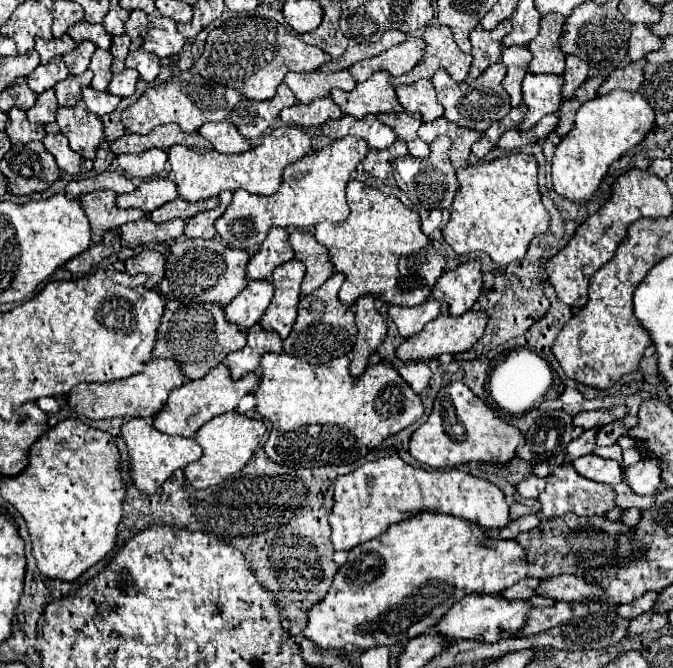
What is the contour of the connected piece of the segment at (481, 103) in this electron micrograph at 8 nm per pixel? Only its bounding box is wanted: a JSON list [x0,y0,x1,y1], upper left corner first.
[432,62,510,132]

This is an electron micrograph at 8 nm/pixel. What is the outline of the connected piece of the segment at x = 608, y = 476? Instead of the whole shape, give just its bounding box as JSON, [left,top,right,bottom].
[572,454,622,486]

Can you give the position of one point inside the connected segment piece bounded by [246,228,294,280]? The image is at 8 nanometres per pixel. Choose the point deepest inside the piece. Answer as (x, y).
(275, 250)

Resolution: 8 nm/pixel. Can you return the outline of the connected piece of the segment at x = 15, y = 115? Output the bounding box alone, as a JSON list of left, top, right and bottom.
[6,108,44,144]

